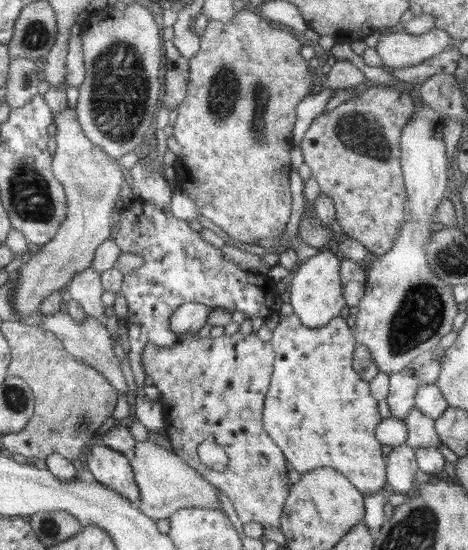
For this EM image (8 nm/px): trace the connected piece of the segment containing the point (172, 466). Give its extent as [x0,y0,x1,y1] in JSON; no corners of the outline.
[129,440,223,520]

